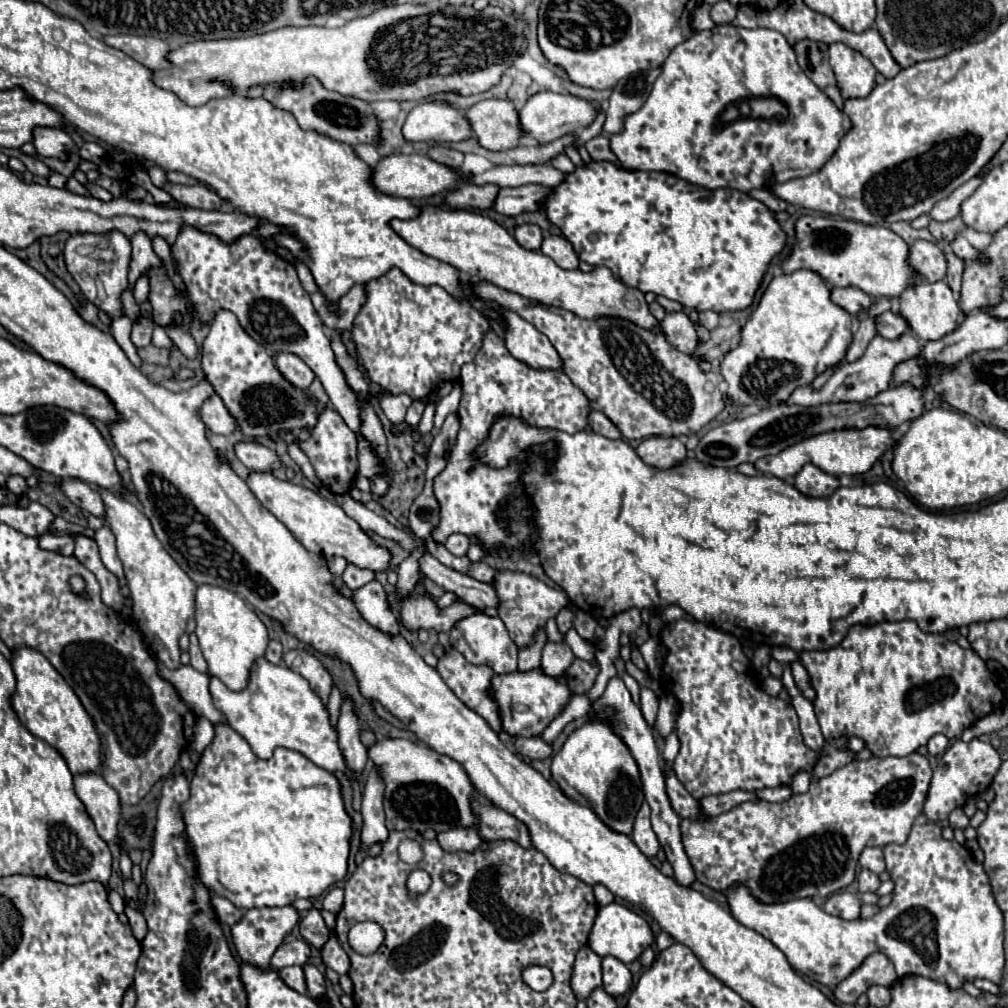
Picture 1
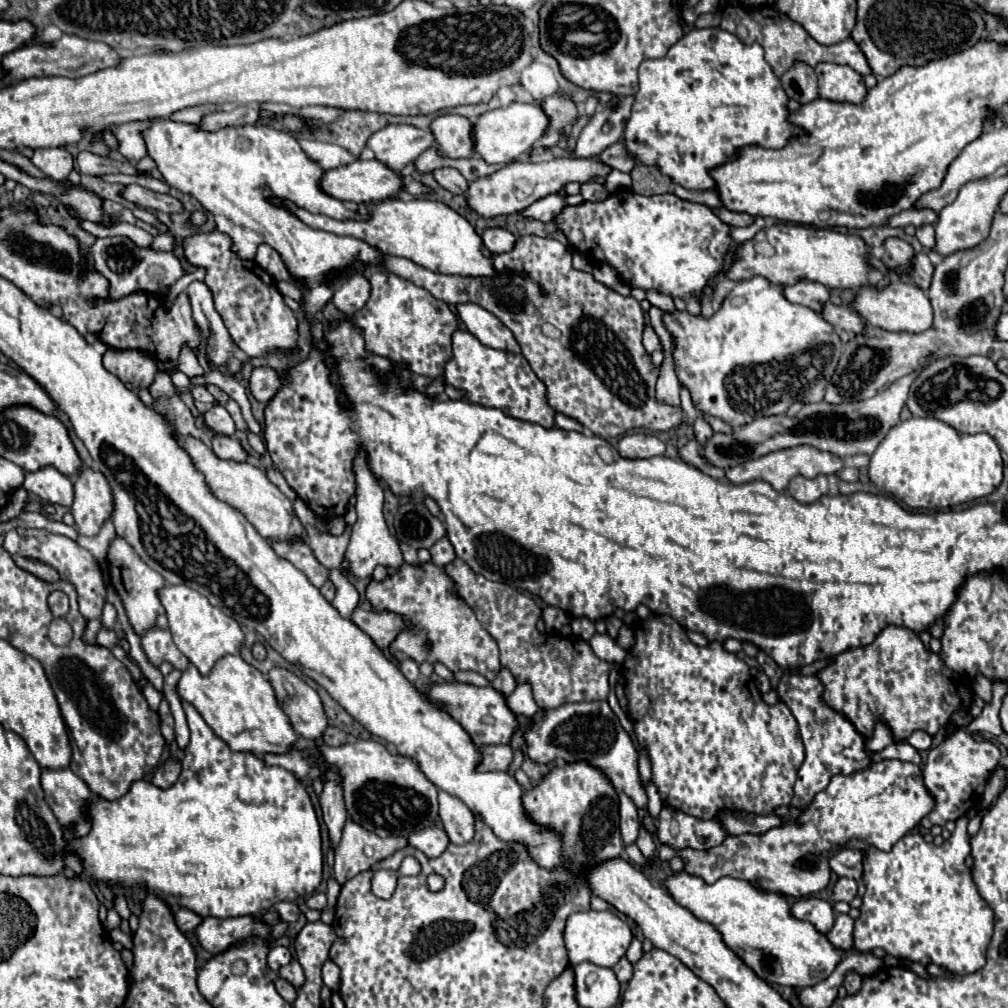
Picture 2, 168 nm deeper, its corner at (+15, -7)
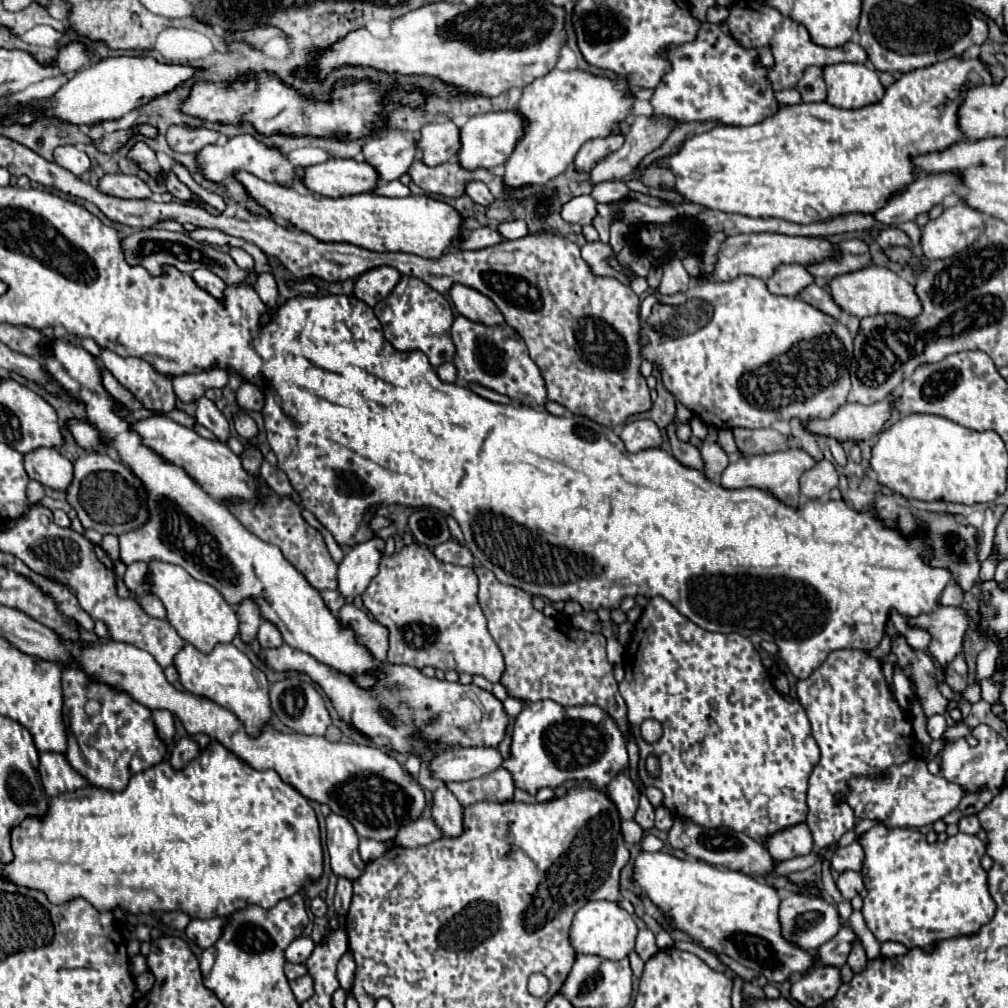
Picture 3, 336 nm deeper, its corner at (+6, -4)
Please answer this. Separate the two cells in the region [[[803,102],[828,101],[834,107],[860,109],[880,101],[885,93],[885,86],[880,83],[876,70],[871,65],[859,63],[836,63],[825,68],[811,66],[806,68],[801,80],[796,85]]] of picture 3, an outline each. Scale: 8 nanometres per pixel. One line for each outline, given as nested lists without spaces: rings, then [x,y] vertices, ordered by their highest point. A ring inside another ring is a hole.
[[[836,63],[824,68],[827,101],[834,107],[860,109],[880,101],[885,86],[871,65]]]
[[[811,66],[806,68],[801,80],[796,85],[803,102],[821,102],[827,100],[827,89],[824,81],[824,68]]]

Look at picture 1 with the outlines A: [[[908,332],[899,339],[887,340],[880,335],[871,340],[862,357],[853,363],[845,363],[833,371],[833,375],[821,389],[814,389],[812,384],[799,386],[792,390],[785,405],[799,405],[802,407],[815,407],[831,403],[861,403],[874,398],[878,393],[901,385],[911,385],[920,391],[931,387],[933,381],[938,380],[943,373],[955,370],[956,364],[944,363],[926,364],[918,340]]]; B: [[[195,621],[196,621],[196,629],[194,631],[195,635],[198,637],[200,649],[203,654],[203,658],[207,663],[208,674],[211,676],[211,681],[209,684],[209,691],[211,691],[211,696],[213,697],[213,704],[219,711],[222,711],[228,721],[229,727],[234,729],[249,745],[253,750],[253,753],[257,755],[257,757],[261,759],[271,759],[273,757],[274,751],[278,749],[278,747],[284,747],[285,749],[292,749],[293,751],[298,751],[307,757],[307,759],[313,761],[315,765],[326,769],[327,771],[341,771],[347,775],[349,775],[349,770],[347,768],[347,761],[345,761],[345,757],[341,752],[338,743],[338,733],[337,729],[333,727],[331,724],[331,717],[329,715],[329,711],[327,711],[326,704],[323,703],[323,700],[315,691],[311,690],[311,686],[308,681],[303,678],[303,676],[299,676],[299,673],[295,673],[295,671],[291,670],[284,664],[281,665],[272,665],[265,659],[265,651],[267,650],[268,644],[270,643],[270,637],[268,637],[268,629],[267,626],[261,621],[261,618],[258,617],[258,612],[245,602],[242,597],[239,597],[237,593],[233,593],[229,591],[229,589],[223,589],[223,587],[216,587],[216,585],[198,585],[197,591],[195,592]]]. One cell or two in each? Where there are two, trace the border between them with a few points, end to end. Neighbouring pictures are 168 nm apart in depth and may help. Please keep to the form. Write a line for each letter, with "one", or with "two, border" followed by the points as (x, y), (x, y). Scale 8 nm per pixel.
A: two, border (921, 354), (919, 353), (916, 356), (902, 360), (892, 371), (890, 385)
B: two, border (263, 656), (252, 664), (248, 682), (241, 690), (231, 690), (218, 678), (211, 677)

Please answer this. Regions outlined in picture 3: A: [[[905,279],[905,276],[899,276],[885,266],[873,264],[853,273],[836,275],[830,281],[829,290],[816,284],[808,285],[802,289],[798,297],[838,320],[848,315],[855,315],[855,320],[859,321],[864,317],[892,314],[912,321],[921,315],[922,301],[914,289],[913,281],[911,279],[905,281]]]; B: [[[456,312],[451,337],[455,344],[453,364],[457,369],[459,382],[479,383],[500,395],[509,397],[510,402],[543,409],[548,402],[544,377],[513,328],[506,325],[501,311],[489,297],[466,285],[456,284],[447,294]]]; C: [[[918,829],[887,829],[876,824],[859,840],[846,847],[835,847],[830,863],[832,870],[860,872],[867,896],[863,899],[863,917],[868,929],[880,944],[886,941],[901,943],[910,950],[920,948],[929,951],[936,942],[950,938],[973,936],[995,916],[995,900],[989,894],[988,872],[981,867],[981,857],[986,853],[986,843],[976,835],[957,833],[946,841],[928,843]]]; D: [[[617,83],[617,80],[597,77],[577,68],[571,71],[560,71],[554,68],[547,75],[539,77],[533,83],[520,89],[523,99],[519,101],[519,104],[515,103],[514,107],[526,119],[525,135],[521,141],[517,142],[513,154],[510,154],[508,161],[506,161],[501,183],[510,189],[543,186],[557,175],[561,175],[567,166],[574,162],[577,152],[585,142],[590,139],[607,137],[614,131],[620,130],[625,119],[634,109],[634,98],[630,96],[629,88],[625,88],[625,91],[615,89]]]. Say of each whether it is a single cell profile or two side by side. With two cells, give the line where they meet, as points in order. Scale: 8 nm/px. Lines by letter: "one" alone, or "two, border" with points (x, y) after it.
A: two, border (829, 289), (832, 299), (845, 315)
B: two, border (456, 314), (465, 316), (470, 320), (480, 321), (485, 325), (505, 324)
C: two, border (858, 840), (864, 851), (860, 872)
D: one

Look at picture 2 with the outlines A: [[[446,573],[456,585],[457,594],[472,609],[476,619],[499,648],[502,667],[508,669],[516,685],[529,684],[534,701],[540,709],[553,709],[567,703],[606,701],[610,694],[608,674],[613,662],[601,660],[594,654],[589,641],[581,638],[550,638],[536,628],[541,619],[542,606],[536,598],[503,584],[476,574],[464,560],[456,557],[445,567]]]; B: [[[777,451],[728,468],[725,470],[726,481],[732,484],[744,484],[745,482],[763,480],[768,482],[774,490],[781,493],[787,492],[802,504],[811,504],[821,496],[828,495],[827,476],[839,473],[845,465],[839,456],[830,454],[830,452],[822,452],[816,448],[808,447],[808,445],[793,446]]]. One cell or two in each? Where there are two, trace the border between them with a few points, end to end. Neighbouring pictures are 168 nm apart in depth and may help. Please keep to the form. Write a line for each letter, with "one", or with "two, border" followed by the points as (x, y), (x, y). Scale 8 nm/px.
A: one
B: two, border (827, 475), (824, 473), (819, 473), (814, 477), (796, 475), (788, 483), (786, 491)

